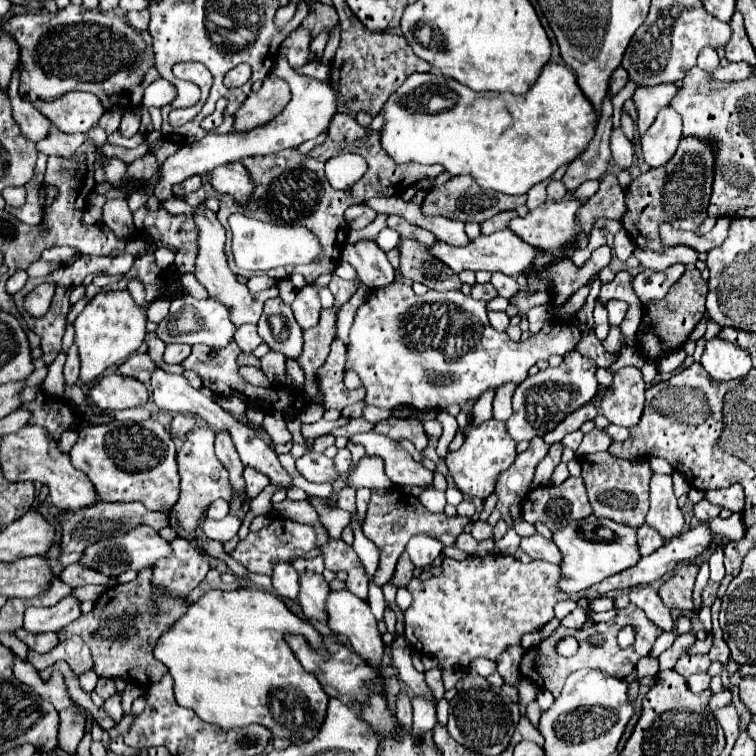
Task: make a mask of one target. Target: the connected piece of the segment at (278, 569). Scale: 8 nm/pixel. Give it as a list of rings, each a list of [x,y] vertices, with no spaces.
[[[278,563],[272,573],[272,585],[280,597],[288,597],[290,601],[298,601],[300,579],[296,569],[290,563]]]

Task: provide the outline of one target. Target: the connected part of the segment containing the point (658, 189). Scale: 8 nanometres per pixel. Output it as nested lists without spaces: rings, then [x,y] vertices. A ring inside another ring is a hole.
[[[682,137],[678,151],[670,159],[670,163],[638,175],[630,183],[630,189],[626,189],[628,211],[622,217],[624,229],[638,245],[650,247],[654,251],[664,251],[660,239],[662,223],[670,223],[672,227],[684,231],[696,231],[708,217],[706,207],[712,193],[712,177],[714,177],[714,155],[708,143],[698,137]]]

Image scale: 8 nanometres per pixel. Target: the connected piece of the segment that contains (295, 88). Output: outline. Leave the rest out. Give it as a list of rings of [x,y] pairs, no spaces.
[[[280,55],[272,67],[272,73],[282,77],[292,91],[292,99],[290,103],[284,107],[284,111],[274,117],[270,123],[266,123],[264,127],[258,127],[254,131],[248,133],[224,133],[224,135],[216,135],[216,133],[208,133],[204,139],[192,143],[192,145],[184,145],[178,149],[178,153],[174,153],[172,157],[168,157],[160,167],[158,167],[158,181],[156,181],[156,191],[158,191],[158,199],[166,201],[172,197],[172,187],[184,183],[184,179],[192,177],[192,175],[204,175],[206,171],[212,171],[224,163],[232,163],[232,161],[240,161],[244,157],[250,155],[270,155],[270,153],[278,153],[282,149],[288,147],[298,147],[300,143],[308,141],[308,139],[316,139],[320,133],[328,131],[328,123],[332,121],[332,117],[336,115],[336,91],[330,85],[330,81],[318,81],[306,75],[298,75],[288,61],[284,59],[284,55]]]

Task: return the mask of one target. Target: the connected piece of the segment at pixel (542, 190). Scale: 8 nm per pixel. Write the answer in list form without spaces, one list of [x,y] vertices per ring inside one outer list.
[[[542,181],[542,183],[538,183],[532,191],[528,191],[528,201],[526,201],[526,207],[528,209],[536,209],[536,207],[540,207],[548,197],[546,197],[546,185],[548,185],[548,181]]]

